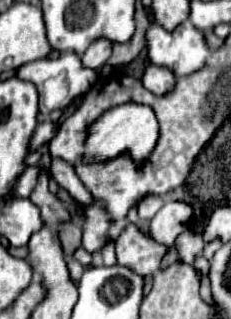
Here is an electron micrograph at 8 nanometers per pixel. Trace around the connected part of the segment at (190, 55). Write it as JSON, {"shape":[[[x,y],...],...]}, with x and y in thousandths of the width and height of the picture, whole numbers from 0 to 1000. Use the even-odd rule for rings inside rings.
{"shape":[[[814,66],[745,97],[649,72],[632,97],[632,154],[649,197],[745,216],[762,241],[857,223],[909,172],[874,97],[857,97]]]}

